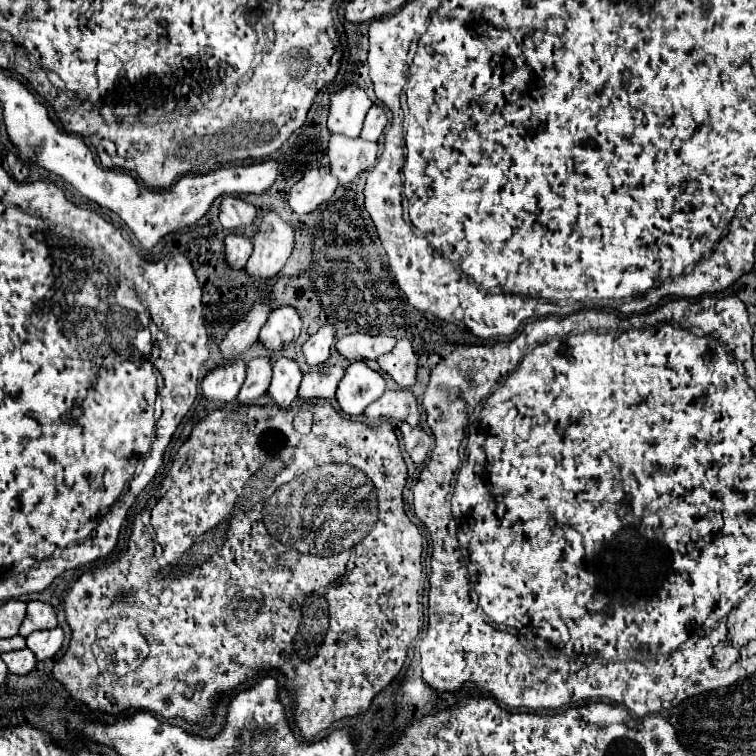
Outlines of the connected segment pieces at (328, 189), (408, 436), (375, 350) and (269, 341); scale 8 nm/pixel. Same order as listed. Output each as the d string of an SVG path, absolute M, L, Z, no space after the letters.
M329 167L311 169L303 175L299 183L291 187L289 193L289 205L295 213L305 215L317 209L321 203L325 203L337 189L339 181L335 175L331 175Z
M401 423L399 429L401 429L403 441L405 441L405 449L411 455L413 463L415 465L423 465L423 461L429 455L429 449L431 449L431 437L429 437L429 433L421 425L411 427L409 423Z
M349 333L337 341L337 349L347 359L377 359L395 347L397 339L391 335Z
M283 305L283 307L277 307L267 323L263 325L261 333L259 333L259 343L271 351L271 353L277 353L281 347L289 345L291 341L295 341L295 335L299 335L301 331L301 315L295 307L289 307L289 305Z

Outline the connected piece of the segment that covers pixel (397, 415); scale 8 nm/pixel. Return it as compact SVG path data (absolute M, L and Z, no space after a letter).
M397 389L397 391L385 391L377 401L373 401L367 409L365 415L369 421L387 417L393 421L409 421L409 423L419 423L421 411L417 397L409 389Z

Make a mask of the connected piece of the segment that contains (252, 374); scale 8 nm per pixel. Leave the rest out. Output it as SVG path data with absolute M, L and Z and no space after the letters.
M269 357L251 359L247 363L247 379L237 397L239 403L245 405L257 401L267 391L269 383L271 383L271 359Z

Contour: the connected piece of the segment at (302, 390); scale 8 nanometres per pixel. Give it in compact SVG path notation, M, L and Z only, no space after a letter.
M331 367L331 369L317 369L303 375L301 387L299 387L299 399L333 399L337 383L341 381L345 369L343 367Z

